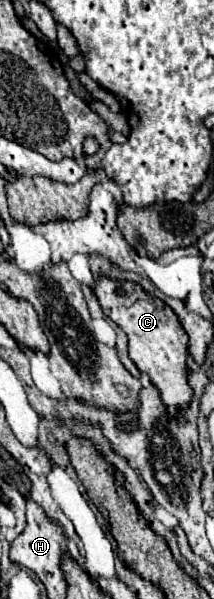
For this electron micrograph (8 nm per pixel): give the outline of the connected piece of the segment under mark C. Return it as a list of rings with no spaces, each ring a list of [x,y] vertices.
[[[98,278],[94,294],[104,310],[130,340],[130,358],[136,368],[150,376],[152,384],[160,390],[162,402],[170,408],[170,416],[176,416],[190,404],[192,386],[188,384],[188,334],[178,322],[174,310],[152,294],[148,294],[140,284],[134,282],[114,282],[110,278]]]

